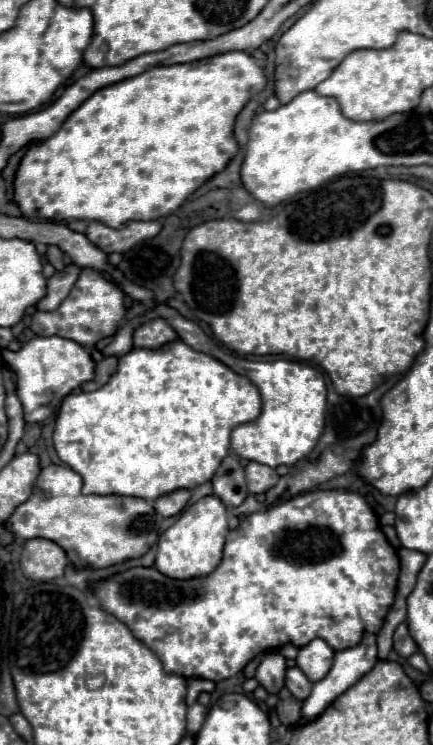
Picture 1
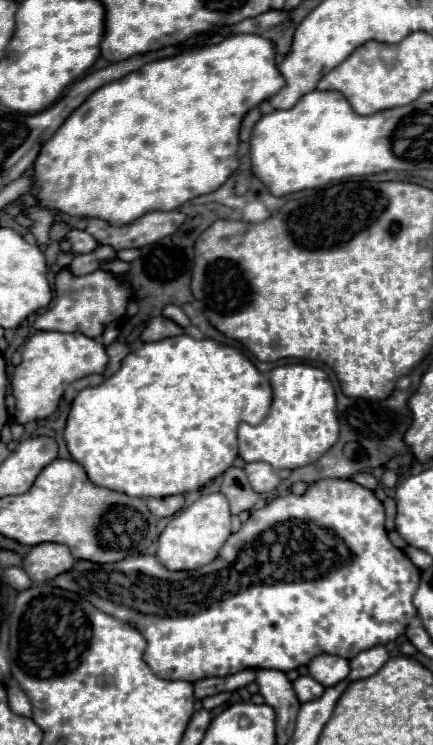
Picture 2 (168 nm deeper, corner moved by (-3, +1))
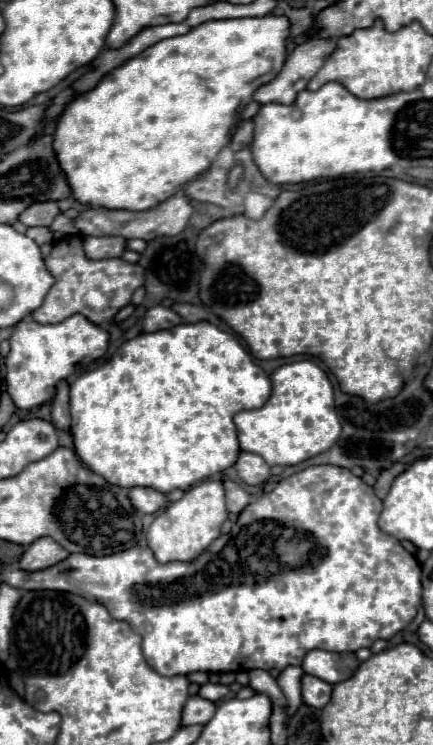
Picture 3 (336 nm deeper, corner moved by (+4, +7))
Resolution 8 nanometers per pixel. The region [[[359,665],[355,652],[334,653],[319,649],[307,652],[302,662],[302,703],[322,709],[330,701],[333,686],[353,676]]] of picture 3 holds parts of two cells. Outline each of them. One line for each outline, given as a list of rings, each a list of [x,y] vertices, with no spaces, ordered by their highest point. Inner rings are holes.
[[[314,649],[305,654],[302,669],[304,674],[313,675],[334,686],[353,676],[359,665],[355,652],[334,653]]]
[[[303,674],[300,690],[302,703],[322,709],[330,701],[333,686],[318,677],[313,677],[313,675]]]

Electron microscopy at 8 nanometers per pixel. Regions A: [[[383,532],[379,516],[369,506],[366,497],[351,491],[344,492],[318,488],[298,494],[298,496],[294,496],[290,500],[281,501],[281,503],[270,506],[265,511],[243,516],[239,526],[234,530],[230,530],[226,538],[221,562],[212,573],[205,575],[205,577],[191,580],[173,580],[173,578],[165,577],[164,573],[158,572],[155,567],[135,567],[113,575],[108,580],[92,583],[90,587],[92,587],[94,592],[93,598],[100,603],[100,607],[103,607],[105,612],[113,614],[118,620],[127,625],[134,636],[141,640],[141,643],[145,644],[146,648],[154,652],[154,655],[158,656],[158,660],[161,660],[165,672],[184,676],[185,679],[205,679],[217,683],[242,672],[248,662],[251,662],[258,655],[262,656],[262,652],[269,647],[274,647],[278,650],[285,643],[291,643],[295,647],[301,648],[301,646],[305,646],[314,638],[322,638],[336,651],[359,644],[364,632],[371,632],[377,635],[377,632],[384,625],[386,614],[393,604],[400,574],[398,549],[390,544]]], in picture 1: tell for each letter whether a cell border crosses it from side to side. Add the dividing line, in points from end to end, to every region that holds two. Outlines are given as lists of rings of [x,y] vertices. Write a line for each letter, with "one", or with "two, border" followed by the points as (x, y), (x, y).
A: one

